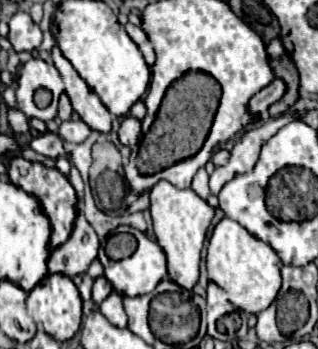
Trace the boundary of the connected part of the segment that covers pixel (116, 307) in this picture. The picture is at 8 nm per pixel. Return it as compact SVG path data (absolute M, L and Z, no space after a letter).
M110 293L102 303L100 303L100 313L108 319L114 321L116 327L126 327L126 313L122 307L122 297L118 293Z

